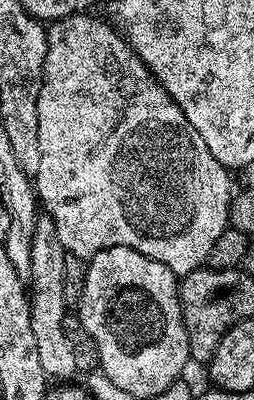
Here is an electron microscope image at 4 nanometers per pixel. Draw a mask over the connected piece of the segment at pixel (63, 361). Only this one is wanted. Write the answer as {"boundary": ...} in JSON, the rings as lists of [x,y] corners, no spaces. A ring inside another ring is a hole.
{"boundary":[[[39,214],[36,229],[32,233],[32,269],[28,280],[32,292],[30,300],[30,320],[32,337],[36,337],[36,353],[40,353],[40,365],[47,380],[70,381],[78,371],[78,359],[74,356],[74,347],[66,336],[62,326],[66,323],[68,308],[64,301],[64,261],[68,252],[60,245],[56,237],[56,225],[49,215]]]}

